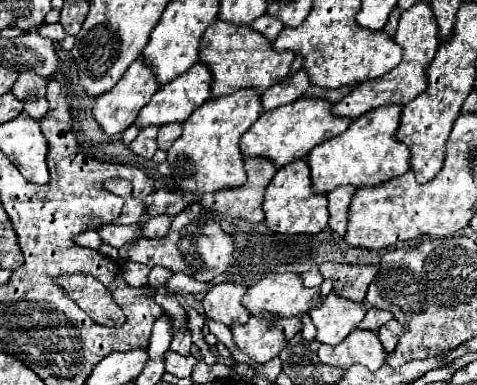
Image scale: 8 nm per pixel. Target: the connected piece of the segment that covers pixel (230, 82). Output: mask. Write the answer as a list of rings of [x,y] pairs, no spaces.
[[[215,21],[211,27],[203,33],[201,45],[199,45],[199,63],[209,67],[211,71],[211,97],[223,97],[231,95],[239,89],[255,89],[259,95],[263,95],[265,89],[273,87],[273,83],[279,83],[289,75],[289,67],[293,63],[295,55],[289,51],[277,53],[273,51],[271,43],[261,35],[251,31],[251,27],[235,27],[233,23]]]

